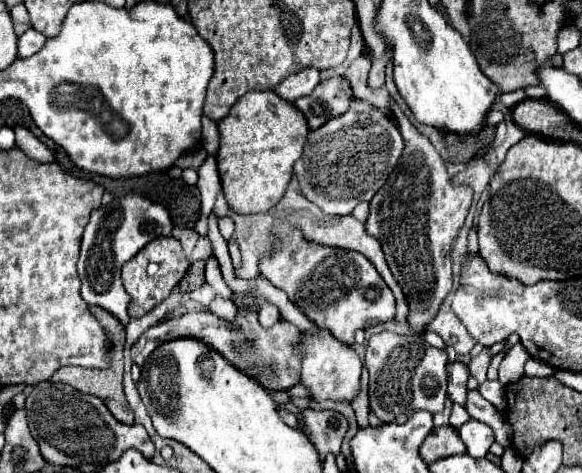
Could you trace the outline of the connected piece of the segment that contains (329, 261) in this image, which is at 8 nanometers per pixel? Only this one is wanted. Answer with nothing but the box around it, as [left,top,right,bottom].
[261,225,395,345]

